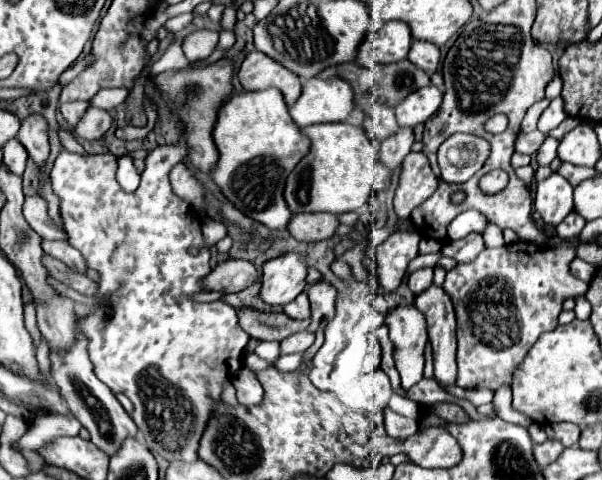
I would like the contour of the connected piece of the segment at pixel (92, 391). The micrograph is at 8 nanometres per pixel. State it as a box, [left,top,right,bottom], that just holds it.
[51,334,137,456]

